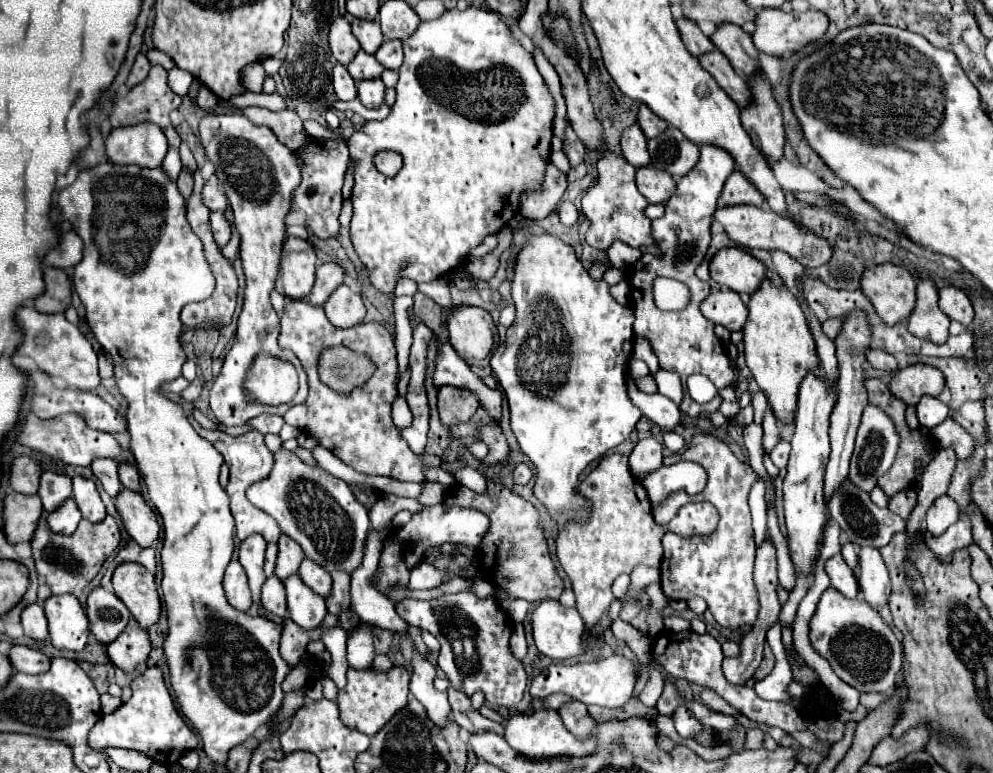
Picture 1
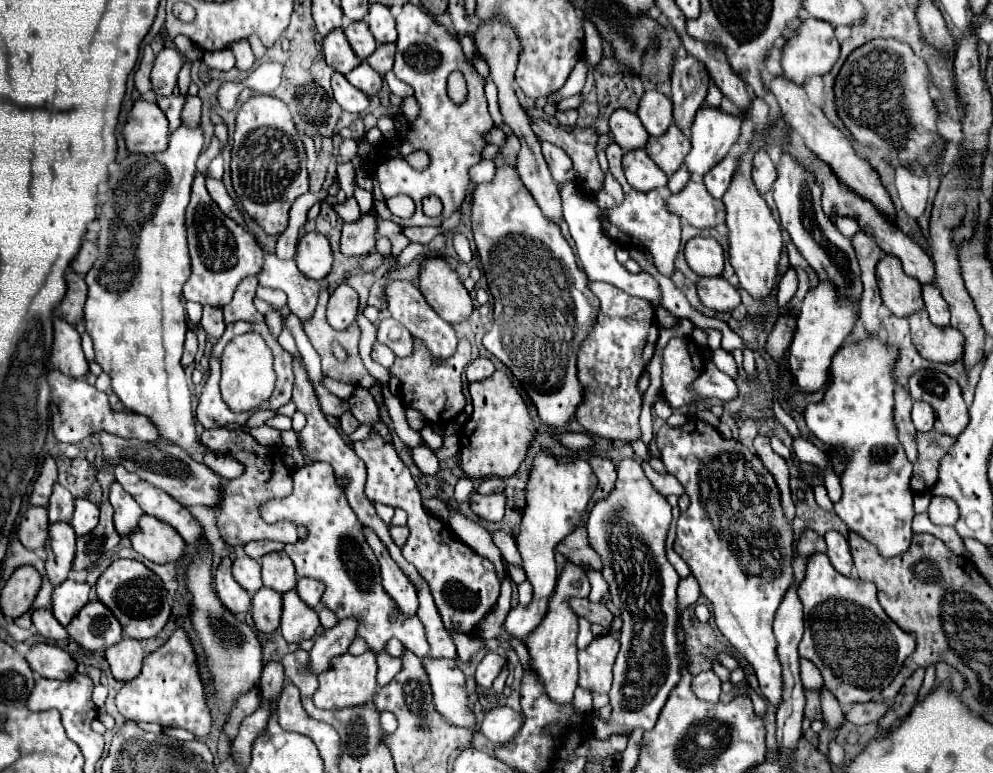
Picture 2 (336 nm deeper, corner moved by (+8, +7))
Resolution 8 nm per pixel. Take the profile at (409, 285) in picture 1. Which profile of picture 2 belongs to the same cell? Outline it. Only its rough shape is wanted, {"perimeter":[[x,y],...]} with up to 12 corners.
{"perimeter":[[355,188],[355,200],[361,206],[361,212],[371,212],[373,194]]}

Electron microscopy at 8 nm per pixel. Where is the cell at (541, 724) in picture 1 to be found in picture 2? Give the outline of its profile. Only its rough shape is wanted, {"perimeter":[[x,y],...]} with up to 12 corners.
{"perimeter":[[509,706],[485,714],[481,732],[495,744],[509,742],[521,714]]}

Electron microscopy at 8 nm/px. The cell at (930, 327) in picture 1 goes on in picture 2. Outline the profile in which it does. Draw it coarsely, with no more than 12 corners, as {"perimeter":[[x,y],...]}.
{"perimeter":[[925,310],[909,316],[911,340],[933,362],[963,356],[963,334],[931,324]]}

